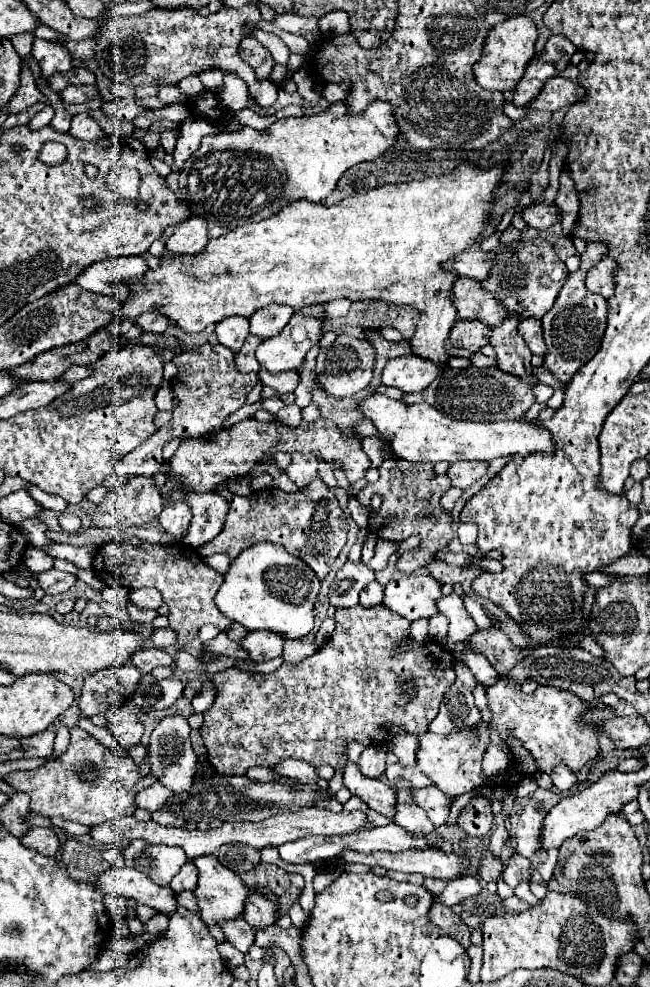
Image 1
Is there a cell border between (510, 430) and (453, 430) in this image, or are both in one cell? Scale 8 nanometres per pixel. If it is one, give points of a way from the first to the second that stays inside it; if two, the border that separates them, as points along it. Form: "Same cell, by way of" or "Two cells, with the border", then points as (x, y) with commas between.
Same cell, by way of (481, 430)

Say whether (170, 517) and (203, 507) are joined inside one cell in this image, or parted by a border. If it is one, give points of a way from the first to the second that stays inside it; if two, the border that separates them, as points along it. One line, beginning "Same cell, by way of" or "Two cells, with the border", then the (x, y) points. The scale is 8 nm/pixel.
Two cells, with the border (182, 540), (187, 530), (189, 530), (191, 520), (193, 519), (192, 508), (190, 504), (187, 504), (186, 500)

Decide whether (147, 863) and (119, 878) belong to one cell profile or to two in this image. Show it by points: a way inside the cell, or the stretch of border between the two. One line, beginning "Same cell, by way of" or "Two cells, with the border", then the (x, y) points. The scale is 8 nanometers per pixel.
Two cells, with the border (126, 866), (131, 867), (132, 869), (137, 869), (142, 873), (146, 873), (146, 875), (150, 877), (150, 879), (156, 885), (169, 886)

